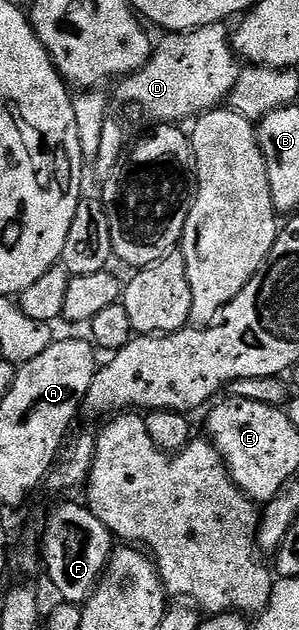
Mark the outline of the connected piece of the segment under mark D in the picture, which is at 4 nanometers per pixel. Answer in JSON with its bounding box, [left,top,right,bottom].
[117,22,241,124]

